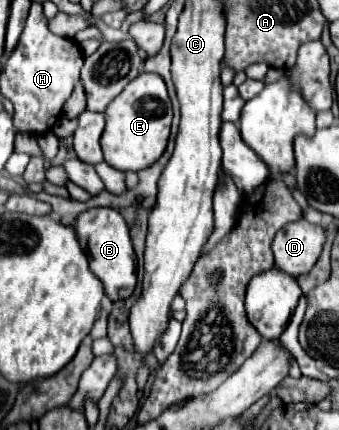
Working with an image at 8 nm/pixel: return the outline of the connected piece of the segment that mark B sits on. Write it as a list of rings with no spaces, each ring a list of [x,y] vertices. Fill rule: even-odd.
[[[90,208],[78,214],[78,218],[70,224],[78,236],[82,250],[88,256],[90,270],[104,284],[104,294],[116,302],[132,296],[136,288],[136,256],[132,248],[132,238],[126,220],[114,208]]]

